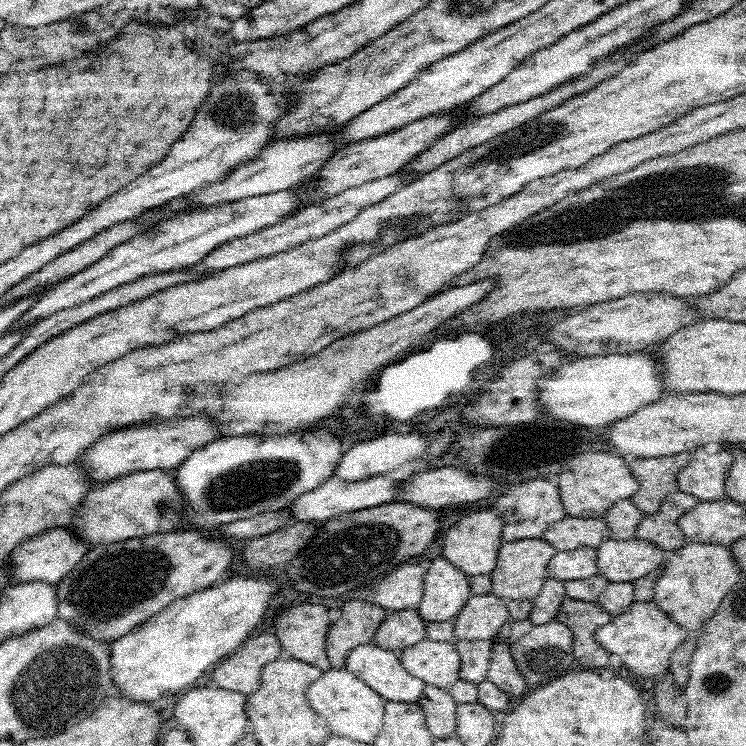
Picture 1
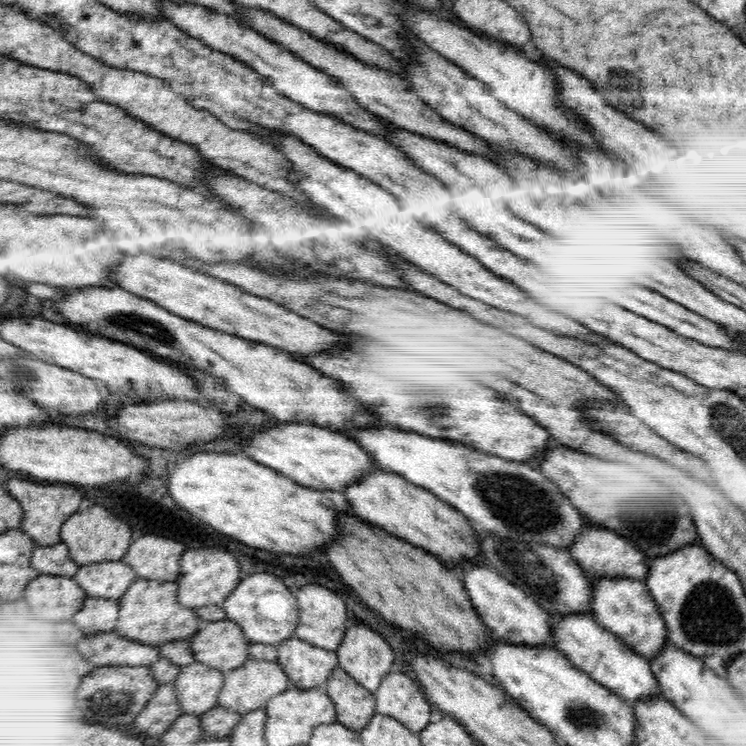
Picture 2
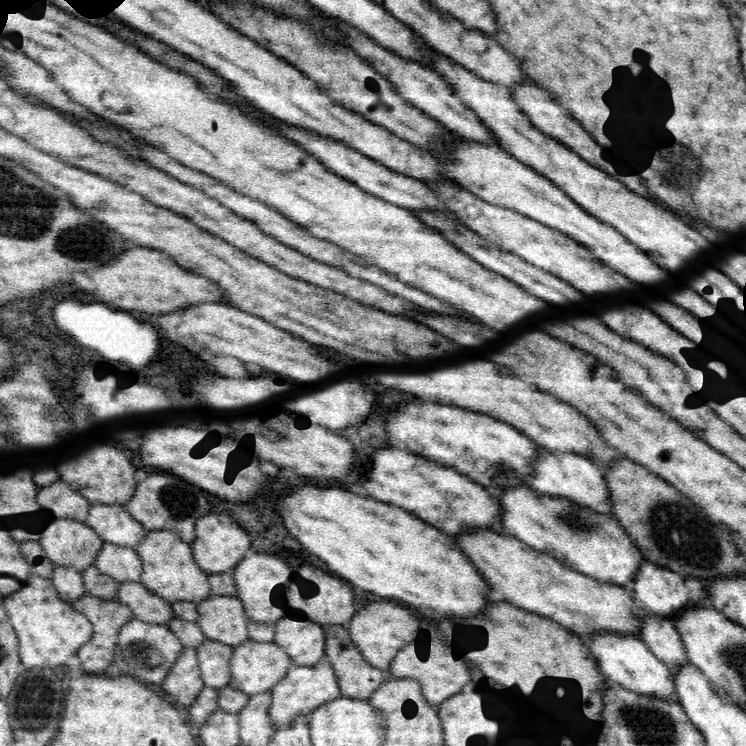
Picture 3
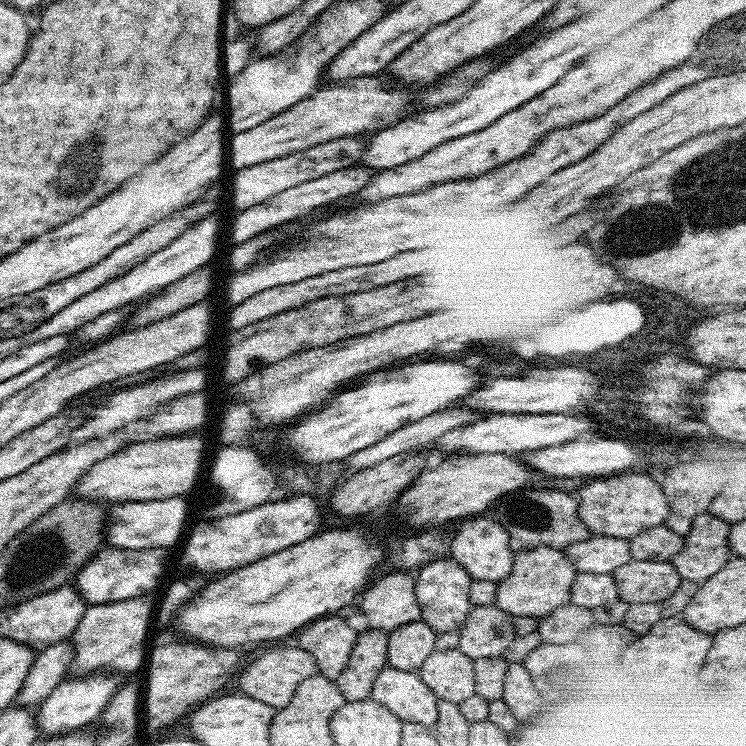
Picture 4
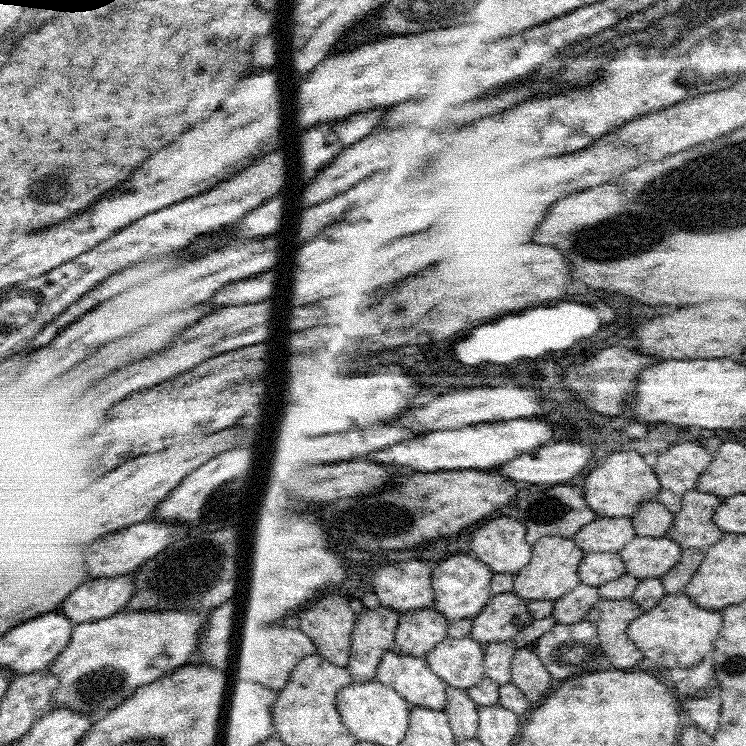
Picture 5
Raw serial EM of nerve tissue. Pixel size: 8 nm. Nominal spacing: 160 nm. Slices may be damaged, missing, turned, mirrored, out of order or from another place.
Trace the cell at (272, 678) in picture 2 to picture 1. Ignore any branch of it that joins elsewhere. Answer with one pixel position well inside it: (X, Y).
(437, 664)

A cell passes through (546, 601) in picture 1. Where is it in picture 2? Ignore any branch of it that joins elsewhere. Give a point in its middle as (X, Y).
(101, 648)

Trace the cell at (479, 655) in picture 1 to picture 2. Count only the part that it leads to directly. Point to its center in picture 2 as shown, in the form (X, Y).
(199, 686)

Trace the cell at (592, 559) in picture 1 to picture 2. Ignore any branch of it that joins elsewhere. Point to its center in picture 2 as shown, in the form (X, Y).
(95, 616)

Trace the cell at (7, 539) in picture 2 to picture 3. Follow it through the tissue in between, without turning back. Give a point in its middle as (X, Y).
(15, 501)

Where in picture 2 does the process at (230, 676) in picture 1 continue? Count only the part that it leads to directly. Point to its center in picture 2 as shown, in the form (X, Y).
(401, 698)

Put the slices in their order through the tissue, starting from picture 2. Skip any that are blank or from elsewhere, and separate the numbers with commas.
2, 3, 4, 5, 1

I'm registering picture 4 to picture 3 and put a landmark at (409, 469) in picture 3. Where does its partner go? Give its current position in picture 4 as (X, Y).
(306, 497)

